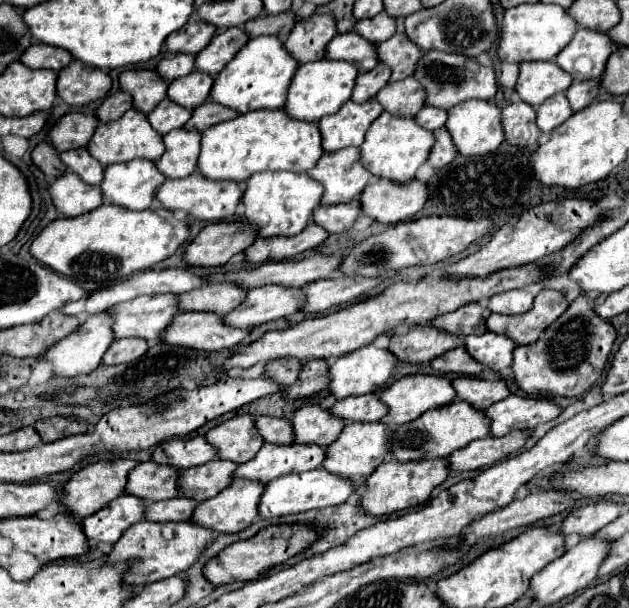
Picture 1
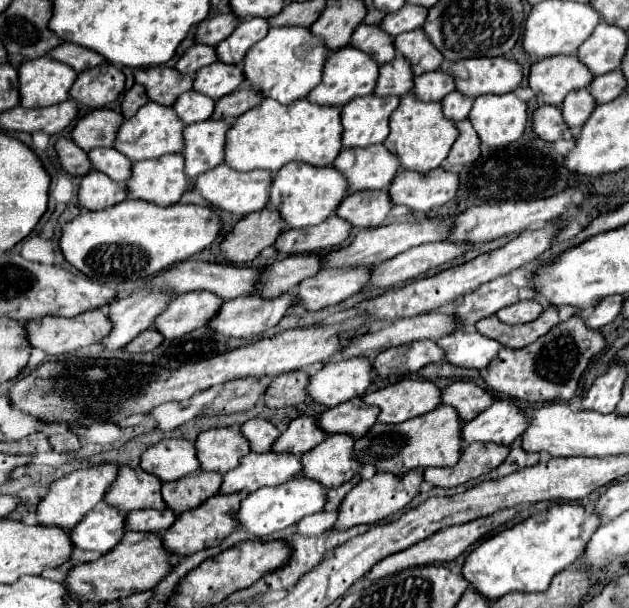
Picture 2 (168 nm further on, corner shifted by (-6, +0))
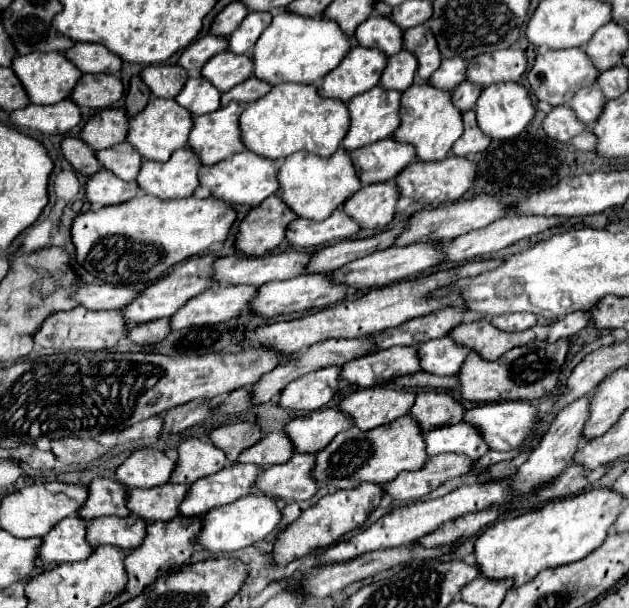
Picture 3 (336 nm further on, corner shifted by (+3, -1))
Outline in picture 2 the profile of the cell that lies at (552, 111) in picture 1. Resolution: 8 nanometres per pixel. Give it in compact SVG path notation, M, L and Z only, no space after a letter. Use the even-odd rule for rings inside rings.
M576 89L566 95L562 103L562 115L574 135L578 135L578 131L582 129L582 125L586 123L586 119L592 115L594 109L596 109L596 99L588 89Z

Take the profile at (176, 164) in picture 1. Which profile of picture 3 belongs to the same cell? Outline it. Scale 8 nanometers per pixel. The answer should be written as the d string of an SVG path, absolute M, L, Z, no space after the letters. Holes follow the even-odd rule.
M231 102L211 114L193 118L193 128L189 132L189 148L197 154L201 166L213 166L235 152L243 152L245 146L239 138L239 116L243 106Z

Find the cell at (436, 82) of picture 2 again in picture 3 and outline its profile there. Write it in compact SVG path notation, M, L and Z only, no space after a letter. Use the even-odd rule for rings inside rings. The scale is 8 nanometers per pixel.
M463 58L443 60L441 68L437 68L437 72L433 72L433 76L427 82L433 84L433 88L445 88L447 92L451 92L453 88L457 88L457 84L465 80L465 68L467 60Z

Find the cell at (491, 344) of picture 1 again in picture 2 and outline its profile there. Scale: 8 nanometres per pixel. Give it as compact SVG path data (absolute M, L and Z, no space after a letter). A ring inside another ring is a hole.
M456 331L440 337L438 347L444 349L446 361L464 369L484 369L498 353L500 345L478 331Z

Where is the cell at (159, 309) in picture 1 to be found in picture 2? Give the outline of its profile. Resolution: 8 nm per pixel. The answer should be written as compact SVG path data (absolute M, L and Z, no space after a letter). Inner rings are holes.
M192 291L178 295L170 307L156 319L156 329L166 339L182 337L194 329L204 327L222 309L224 299L210 291Z

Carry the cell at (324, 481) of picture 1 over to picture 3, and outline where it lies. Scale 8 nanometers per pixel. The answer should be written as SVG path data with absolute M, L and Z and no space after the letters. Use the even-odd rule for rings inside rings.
M251 492L233 504L225 504L225 508L213 508L213 512L205 514L203 530L197 538L197 544L211 552L235 552L245 546L251 546L259 540L265 540L281 522L283 510L281 500L273 500L273 496L265 496L263 492Z

